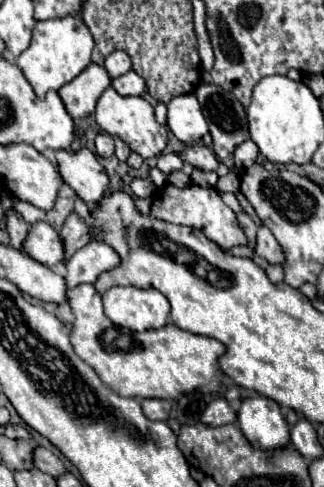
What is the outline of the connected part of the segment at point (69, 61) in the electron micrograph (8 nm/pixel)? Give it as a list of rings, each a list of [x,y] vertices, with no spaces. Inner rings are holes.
[[[80,17],[38,21],[32,31],[30,47],[16,57],[16,65],[22,69],[34,93],[42,99],[50,89],[60,89],[64,83],[80,75],[92,63],[90,61],[92,49],[94,49],[92,35]]]

